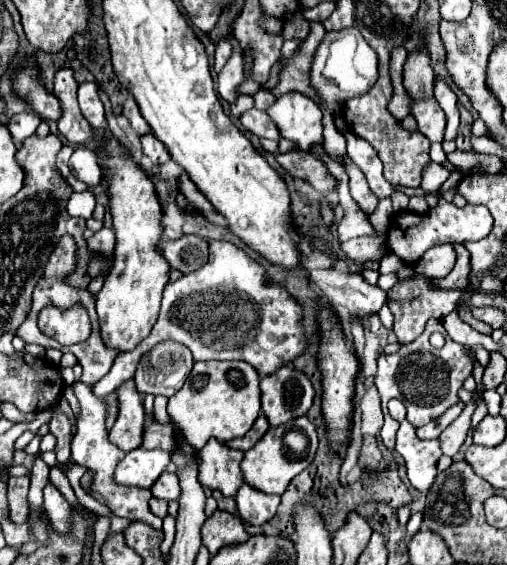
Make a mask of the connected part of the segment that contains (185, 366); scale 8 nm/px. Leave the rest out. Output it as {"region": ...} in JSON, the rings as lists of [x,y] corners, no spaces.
{"region":[[[160,343],[150,349],[136,369],[136,389],[140,393],[172,397],[192,371],[192,353],[180,343]]]}

